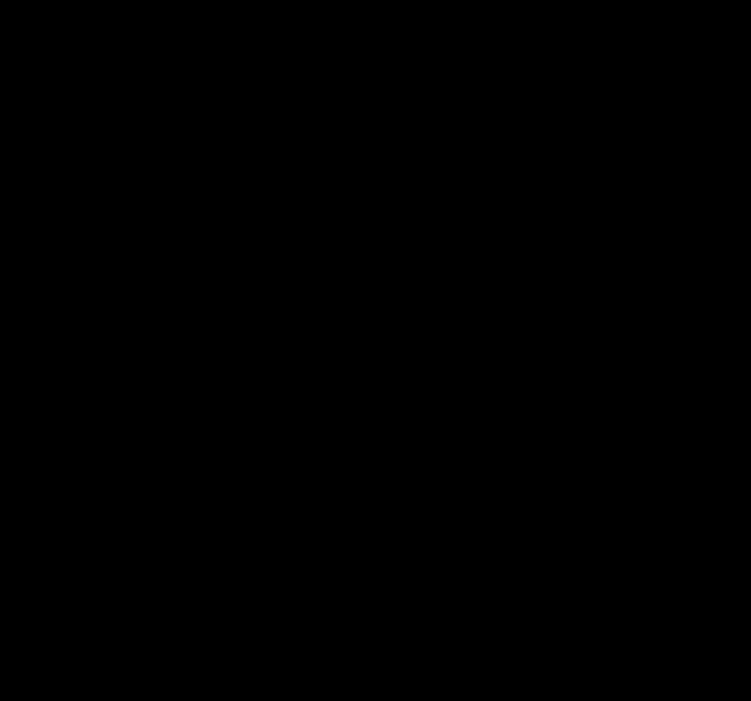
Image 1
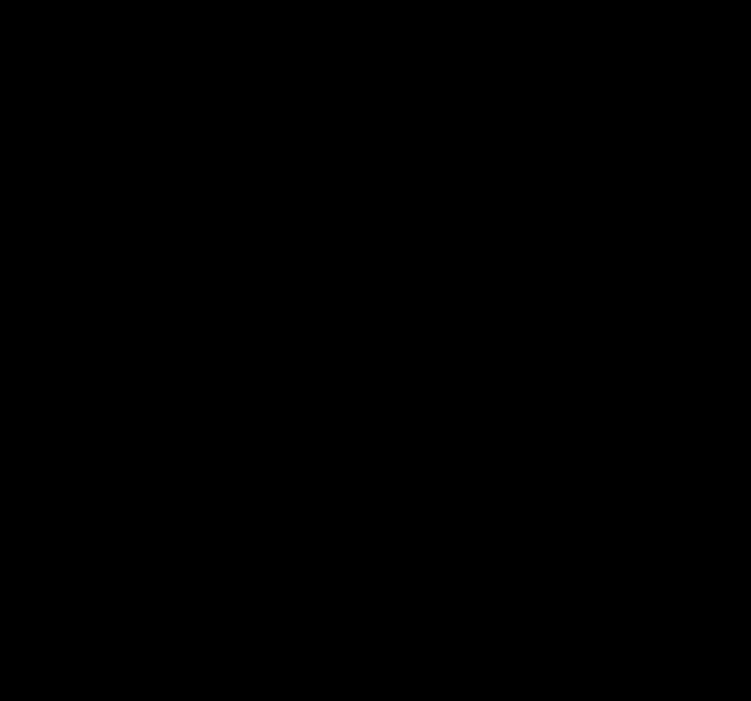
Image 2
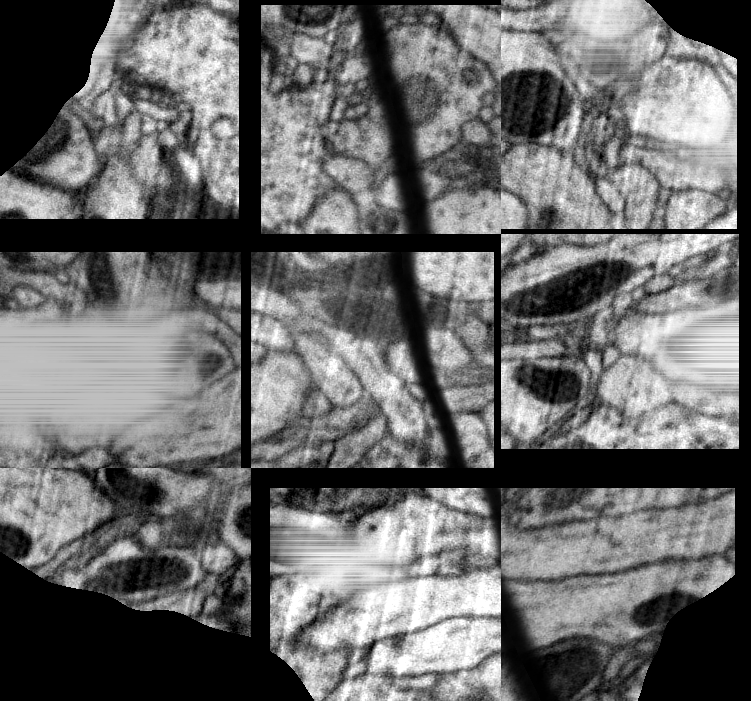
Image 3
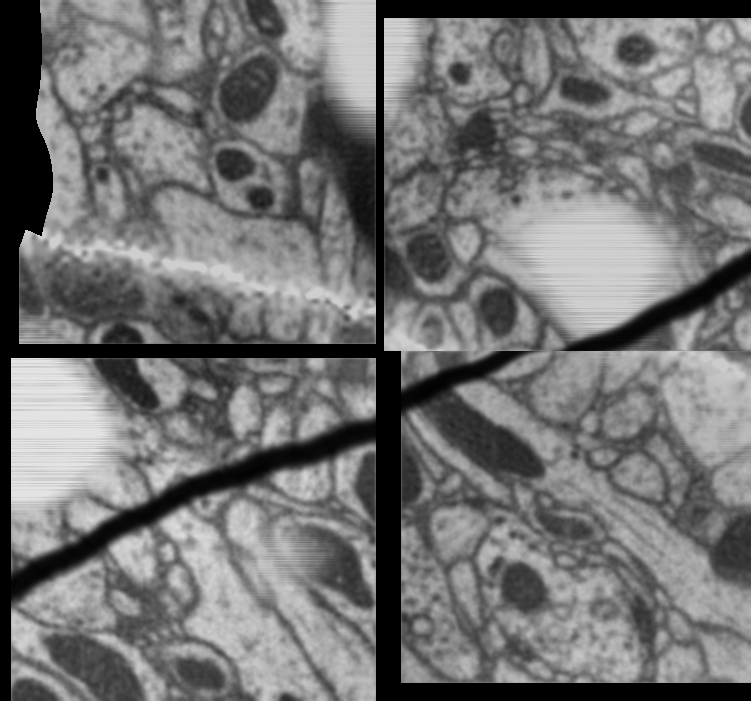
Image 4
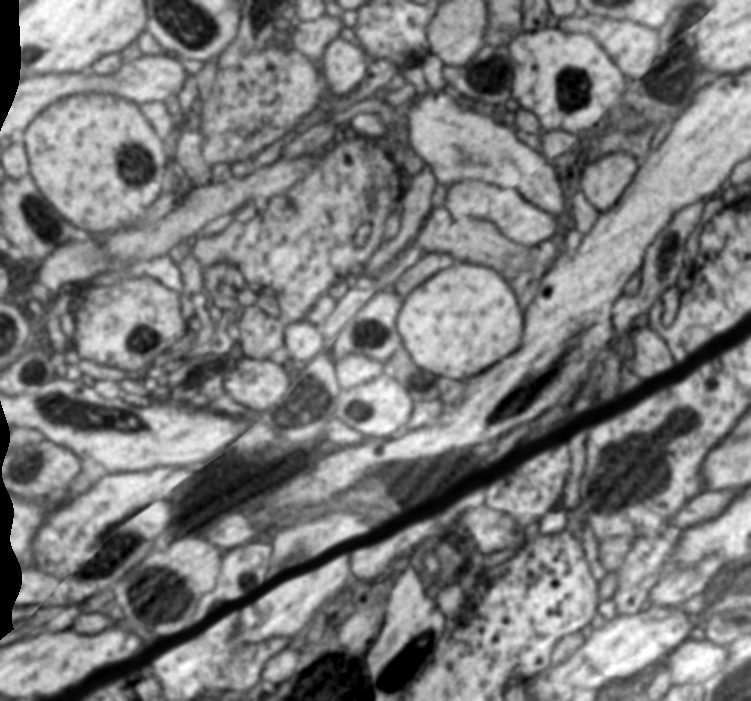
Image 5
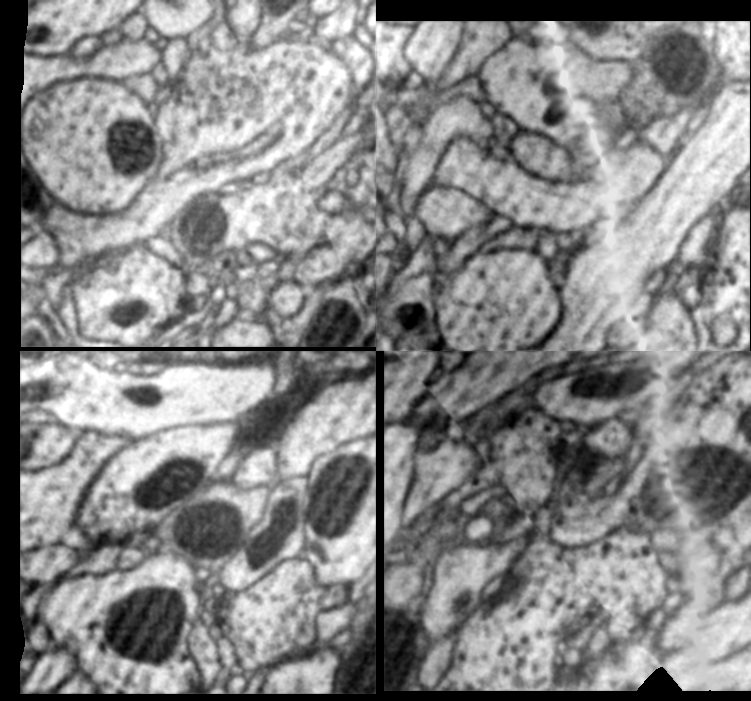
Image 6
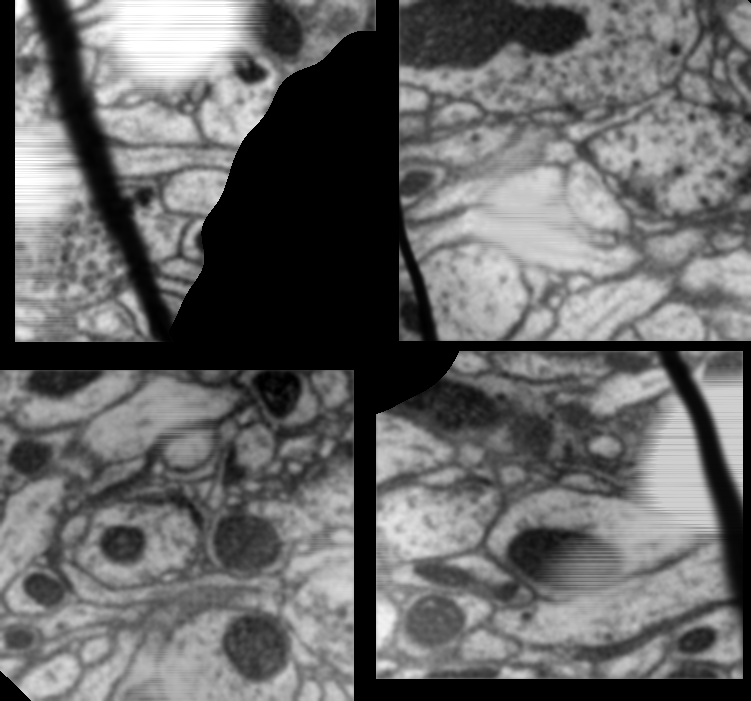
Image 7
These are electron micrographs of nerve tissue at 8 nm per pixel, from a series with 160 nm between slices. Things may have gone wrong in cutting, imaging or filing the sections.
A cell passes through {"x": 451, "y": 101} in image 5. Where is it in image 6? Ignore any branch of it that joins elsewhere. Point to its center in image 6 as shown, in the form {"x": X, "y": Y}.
{"x": 565, "y": 206}

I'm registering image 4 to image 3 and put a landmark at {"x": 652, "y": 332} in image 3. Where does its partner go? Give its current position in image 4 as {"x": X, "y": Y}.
{"x": 497, "y": 527}

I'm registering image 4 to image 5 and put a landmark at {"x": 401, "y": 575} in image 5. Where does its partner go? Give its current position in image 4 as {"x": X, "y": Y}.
{"x": 217, "y": 380}

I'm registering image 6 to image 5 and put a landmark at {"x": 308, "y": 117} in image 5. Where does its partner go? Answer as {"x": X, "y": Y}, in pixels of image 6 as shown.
{"x": 323, "y": 118}

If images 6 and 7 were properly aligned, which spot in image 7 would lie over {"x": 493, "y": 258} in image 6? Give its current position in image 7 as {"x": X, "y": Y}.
{"x": 75, "y": 0}

